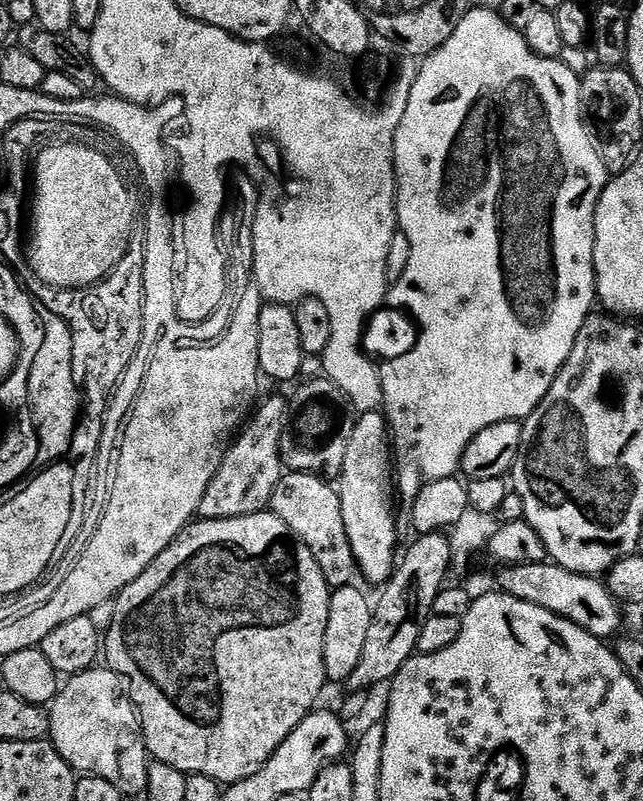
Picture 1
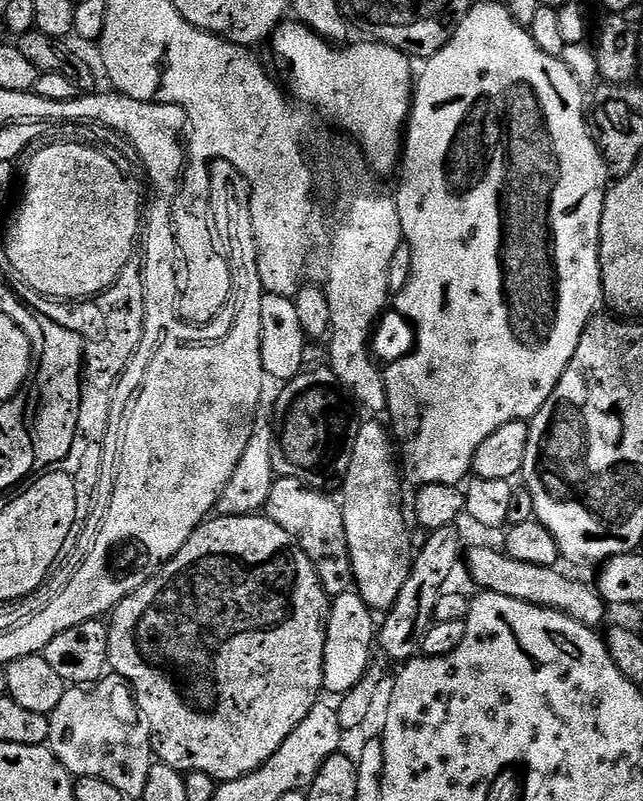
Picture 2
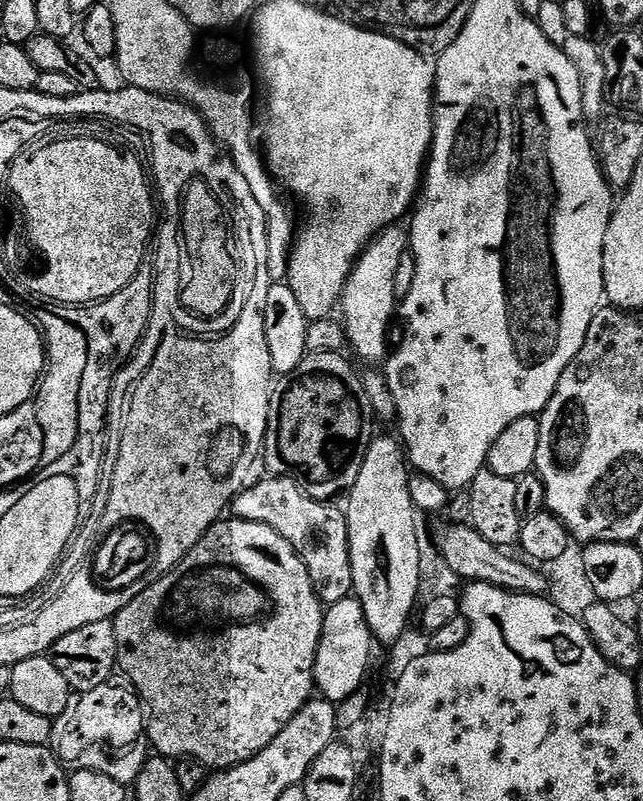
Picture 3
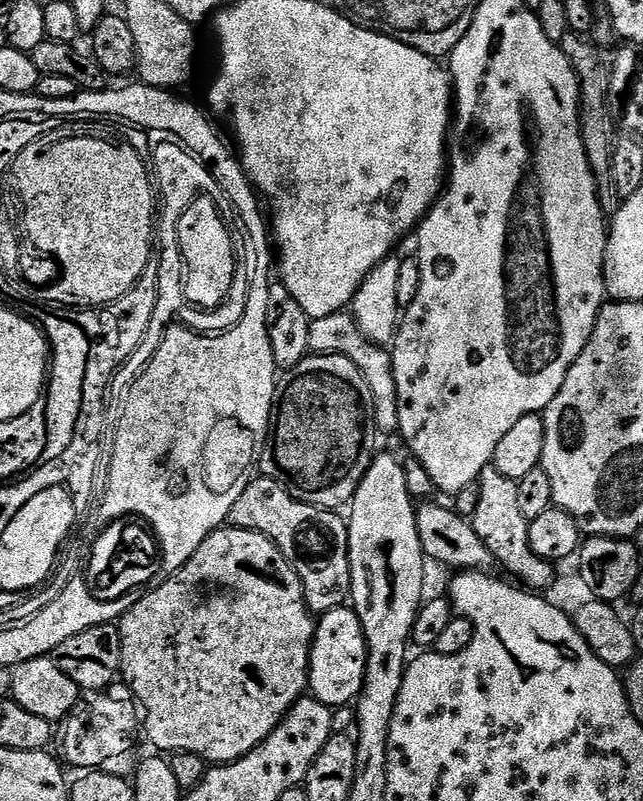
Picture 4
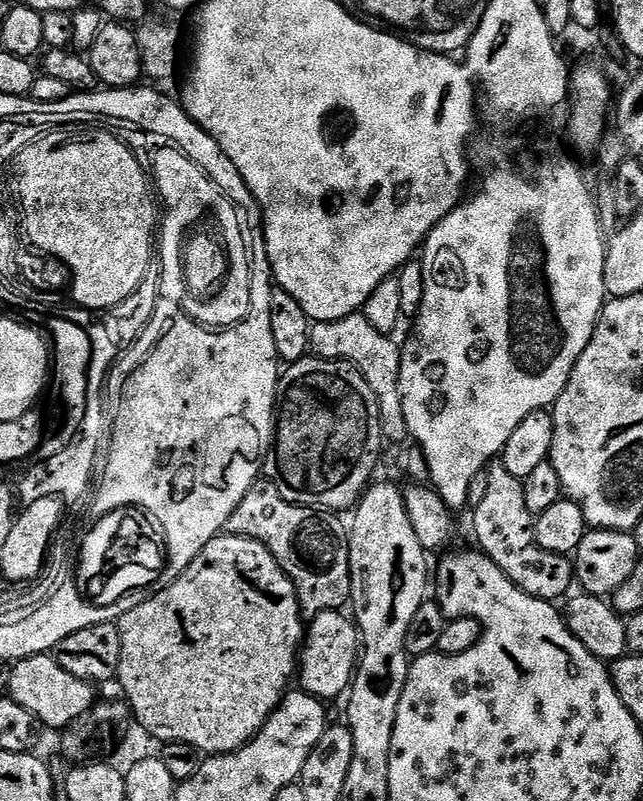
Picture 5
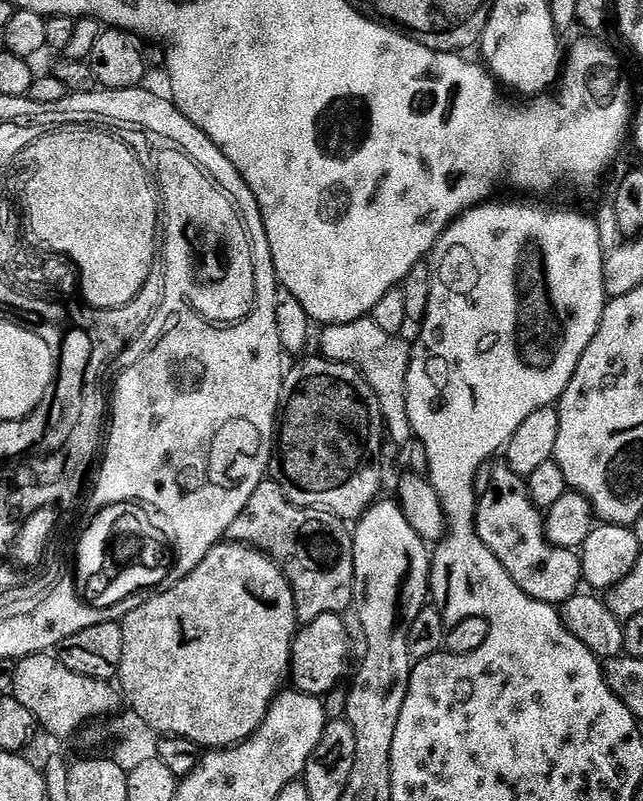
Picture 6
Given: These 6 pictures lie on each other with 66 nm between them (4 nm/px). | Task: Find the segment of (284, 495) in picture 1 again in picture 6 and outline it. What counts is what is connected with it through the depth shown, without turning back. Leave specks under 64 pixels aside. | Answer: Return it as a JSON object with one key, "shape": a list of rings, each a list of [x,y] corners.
{"shape":[[[265,478],[250,494],[250,502],[242,510],[238,518],[230,526],[227,539],[237,544],[246,544],[257,548],[280,567],[288,585],[294,594],[296,618],[301,625],[314,622],[314,618],[322,618],[322,614],[344,614],[354,604],[354,550],[352,549],[352,532],[349,525],[331,512],[322,512],[319,508],[300,508],[291,504],[276,485],[276,481]]]}

